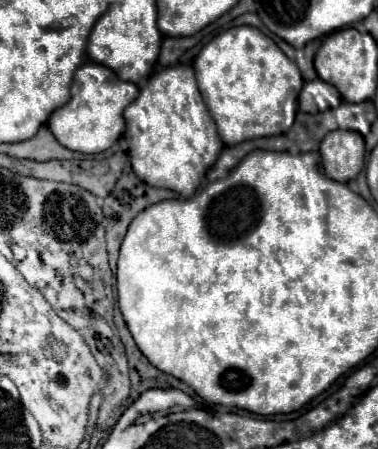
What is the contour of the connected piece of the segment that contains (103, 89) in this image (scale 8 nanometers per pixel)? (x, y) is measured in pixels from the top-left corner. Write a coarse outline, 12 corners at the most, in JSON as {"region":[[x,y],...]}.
{"region":[[95,62],[73,76],[47,126],[61,146],[99,154],[123,134],[139,88]]}

